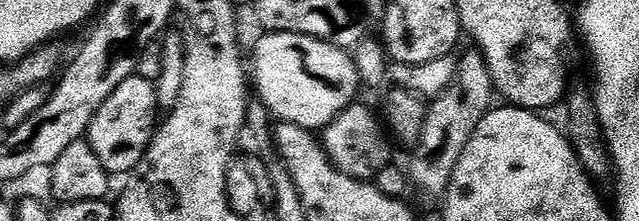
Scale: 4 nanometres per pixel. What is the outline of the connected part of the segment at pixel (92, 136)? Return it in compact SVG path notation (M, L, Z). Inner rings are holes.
M132 75L107 99L87 132L87 142L95 149L97 156L110 173L133 171L142 166L148 156L149 147L159 130L159 104L154 80Z

